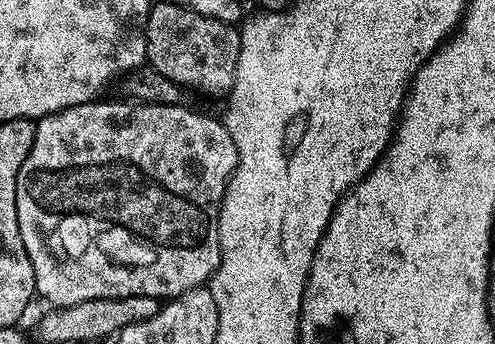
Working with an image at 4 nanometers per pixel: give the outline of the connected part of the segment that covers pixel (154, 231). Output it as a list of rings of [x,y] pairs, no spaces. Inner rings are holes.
[[[97,99],[87,101],[78,107],[63,109],[60,113],[52,113],[49,117],[39,118],[35,122],[36,134],[32,150],[26,155],[26,159],[20,165],[20,170],[16,176],[16,206],[18,207],[18,231],[22,231],[22,247],[26,247],[26,255],[30,259],[30,267],[34,267],[34,283],[36,284],[37,294],[42,298],[45,297],[52,307],[63,307],[73,305],[74,303],[86,303],[90,299],[118,299],[119,297],[129,297],[130,295],[150,295],[161,299],[171,299],[182,295],[191,289],[199,289],[205,283],[211,282],[212,274],[220,266],[220,236],[218,235],[218,223],[220,222],[220,208],[224,192],[228,186],[228,180],[232,177],[232,172],[236,169],[238,163],[238,151],[234,147],[234,139],[230,131],[224,126],[223,120],[212,117],[206,117],[202,113],[195,113],[192,109],[187,109],[187,104],[178,105],[143,105],[140,101],[123,99],[124,101],[104,101]]]

